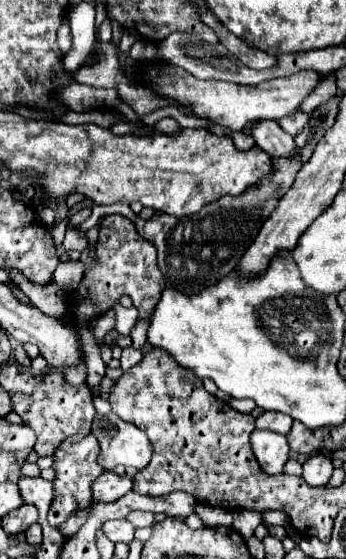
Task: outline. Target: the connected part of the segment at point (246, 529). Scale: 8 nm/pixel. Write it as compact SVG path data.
M233 510L232 516L234 516L234 528L244 536L244 538L250 538L256 530L256 526L262 522L262 514L260 512L252 510Z

